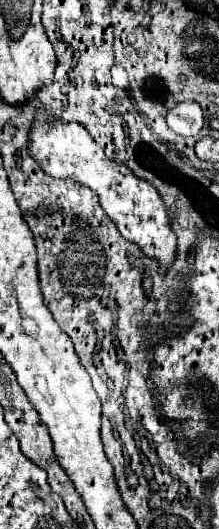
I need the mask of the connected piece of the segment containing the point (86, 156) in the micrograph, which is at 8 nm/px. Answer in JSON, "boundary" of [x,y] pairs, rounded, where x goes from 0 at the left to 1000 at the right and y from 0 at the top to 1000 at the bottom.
{"boundary":[[[174,208],[155,216],[155,231],[128,253],[128,284],[137,295],[174,306],[174,314],[237,336],[338,340],[411,359],[429,359],[457,374],[457,389],[484,408],[521,420],[539,439],[612,457],[685,491],[721,495],[721,514],[758,518],[767,503],[804,491],[804,442],[776,427],[767,393],[712,359],[712,352],[658,336],[630,336],[575,310],[539,310],[502,302],[475,284],[420,265],[402,246],[365,231],[301,231],[219,208]]]}

